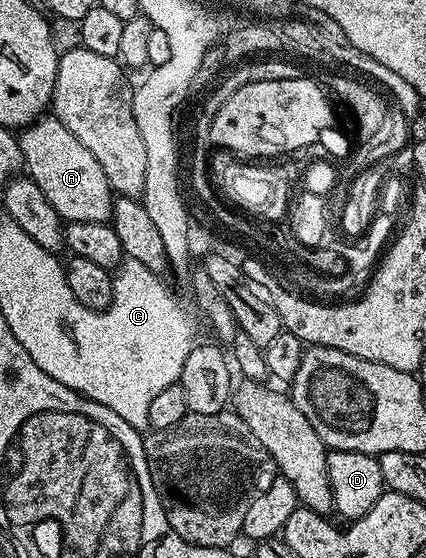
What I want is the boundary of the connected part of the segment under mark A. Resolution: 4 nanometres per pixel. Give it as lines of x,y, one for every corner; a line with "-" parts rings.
47,113
18,132
17,140
23,154
23,165
26,174
45,193
49,205
67,223
73,221
97,221
106,223
111,218
113,192
101,169
97,157
61,125
54,114

